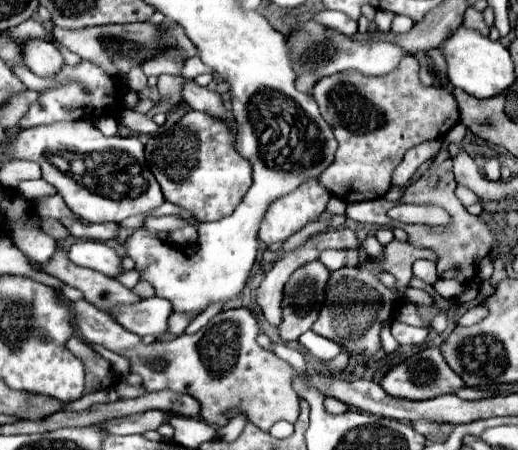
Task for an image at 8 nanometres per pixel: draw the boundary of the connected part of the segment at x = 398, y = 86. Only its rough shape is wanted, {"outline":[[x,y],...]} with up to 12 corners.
{"outline":[[412,55],[370,77],[320,79],[338,141],[322,185],[346,203],[384,197],[404,153],[460,121]]}

